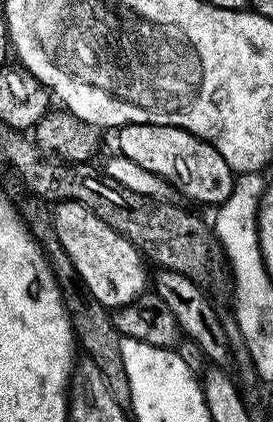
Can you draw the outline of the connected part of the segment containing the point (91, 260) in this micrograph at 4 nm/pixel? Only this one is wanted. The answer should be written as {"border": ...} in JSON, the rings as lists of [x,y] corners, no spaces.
{"border":[[[59,201],[52,206],[55,235],[63,243],[63,251],[75,263],[75,271],[87,283],[91,295],[99,299],[106,309],[121,309],[132,301],[138,301],[151,285],[151,269],[137,246],[123,235],[116,233],[95,211],[83,207],[78,201]]]}

